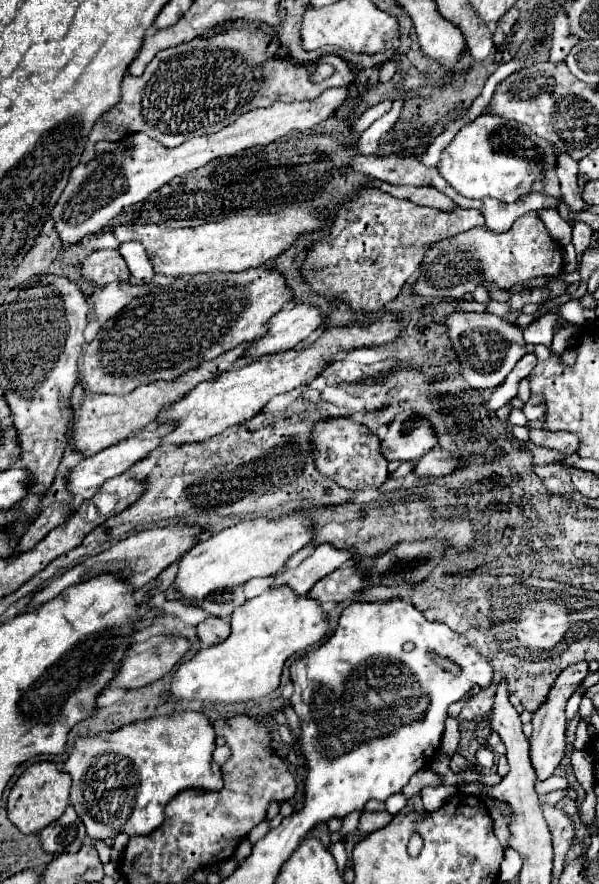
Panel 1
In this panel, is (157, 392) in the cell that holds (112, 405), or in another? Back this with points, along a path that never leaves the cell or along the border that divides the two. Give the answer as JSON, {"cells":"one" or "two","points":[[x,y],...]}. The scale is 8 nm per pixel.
{"cells":"one","points":[[135,404]]}

